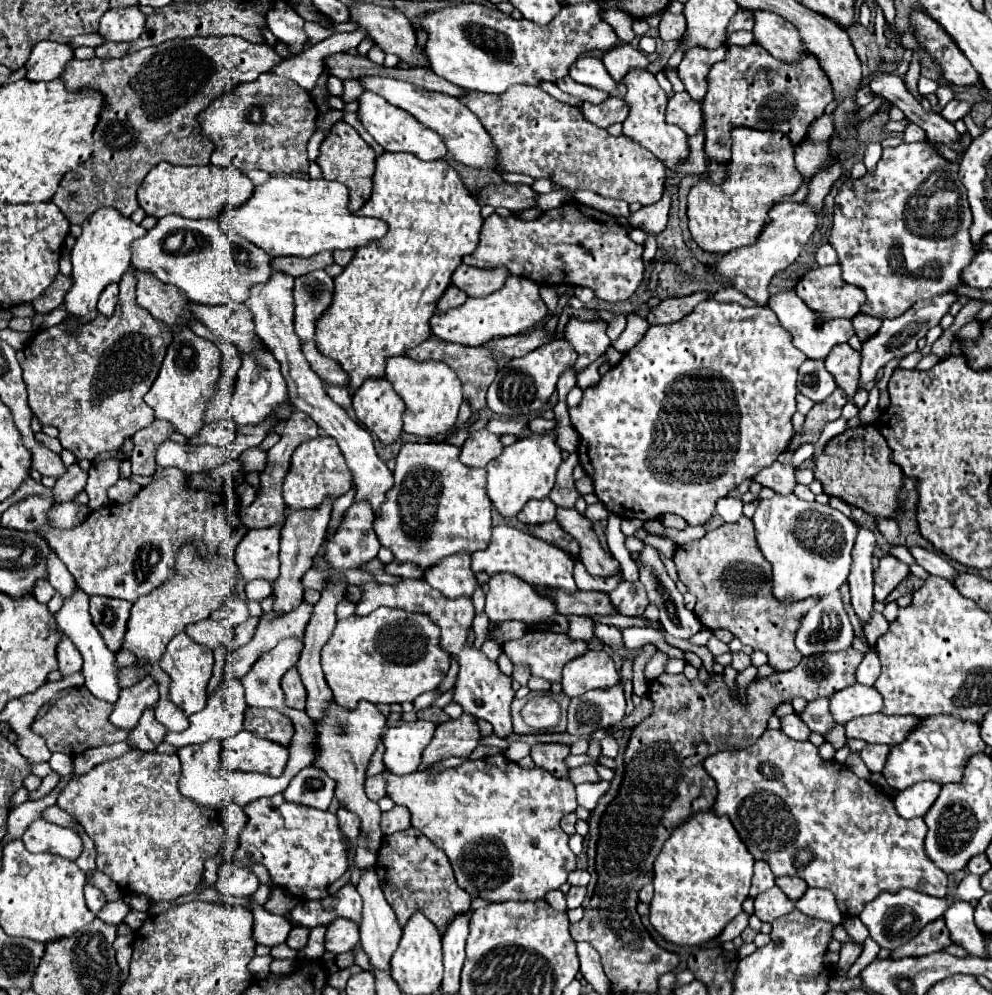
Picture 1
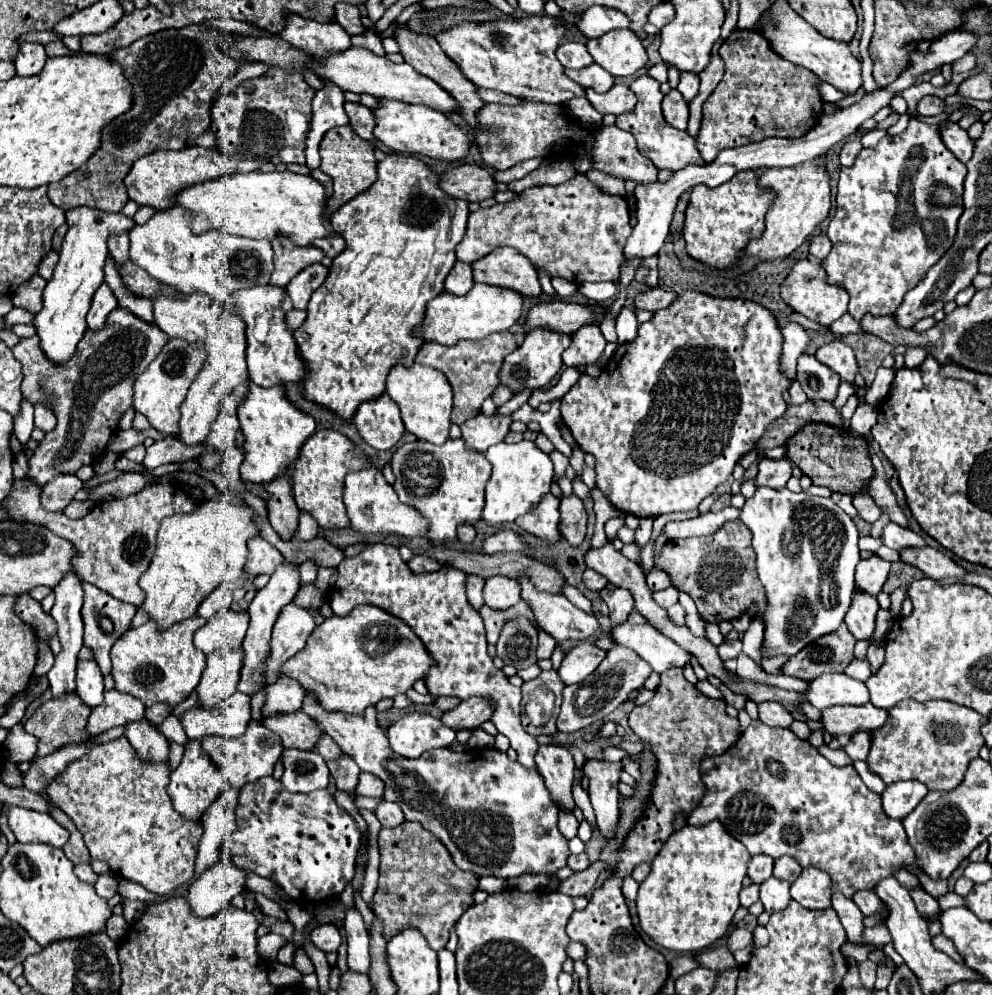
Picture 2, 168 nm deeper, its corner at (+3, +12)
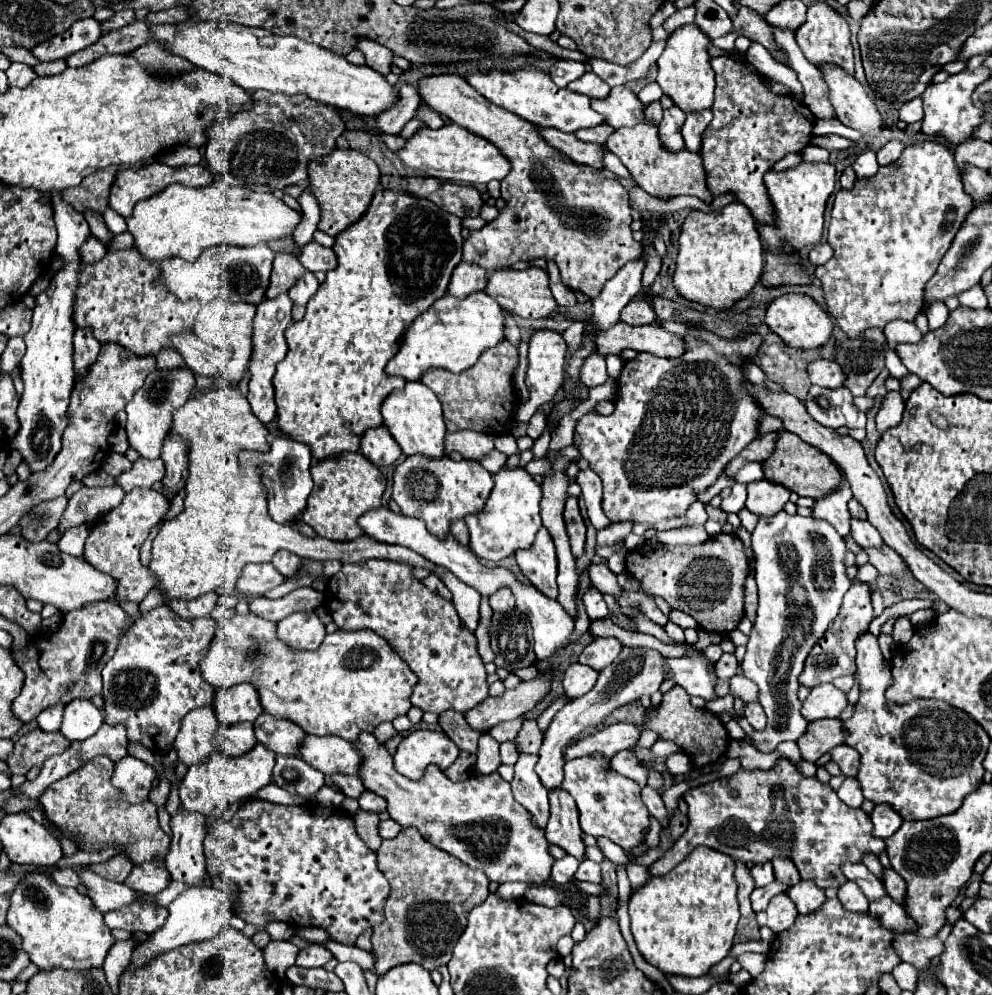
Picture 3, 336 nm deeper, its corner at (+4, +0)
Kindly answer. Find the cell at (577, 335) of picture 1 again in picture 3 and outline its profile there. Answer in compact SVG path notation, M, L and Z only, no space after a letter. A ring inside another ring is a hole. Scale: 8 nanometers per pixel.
M591 354L587 360L585 360L585 366L581 368L581 380L585 386L593 388L593 386L599 386L599 384L605 384L609 378L607 374L607 368L605 368L605 358L601 358L601 354Z

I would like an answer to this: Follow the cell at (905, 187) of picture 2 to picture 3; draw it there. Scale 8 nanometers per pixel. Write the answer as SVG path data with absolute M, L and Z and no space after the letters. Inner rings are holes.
M929 140L907 146L897 162L881 166L871 180L857 180L853 190L839 190L833 202L827 238L835 254L827 264L815 270L815 278L821 280L825 290L829 314L837 320L839 328L849 338L857 338L861 330L873 326L885 328L885 324L897 318L915 320L923 308L925 284L937 272L941 258L971 210L973 200L963 190L953 154L949 154L945 146L937 146L937 142Z

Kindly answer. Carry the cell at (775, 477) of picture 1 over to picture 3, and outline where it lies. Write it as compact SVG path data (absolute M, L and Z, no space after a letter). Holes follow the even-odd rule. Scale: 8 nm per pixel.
M767 480L751 482L747 484L745 508L757 516L773 516L783 510L783 506L789 500L789 494L791 492L787 488Z

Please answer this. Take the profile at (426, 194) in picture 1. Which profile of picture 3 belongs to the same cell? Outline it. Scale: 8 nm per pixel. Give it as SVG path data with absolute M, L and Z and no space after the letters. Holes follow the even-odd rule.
M381 190L373 196L373 202L369 206L369 210L363 214L361 220L357 220L353 226L349 226L347 230L343 230L337 238L335 238L335 254L337 254L337 268L333 272L327 272L327 280L319 286L319 290L315 292L315 296L307 302L307 312L299 322L293 322L287 330L285 330L285 338L289 344L289 352L285 356L285 360L281 360L277 364L277 372L273 378L273 388L275 388L275 404L277 404L277 428L295 442L303 442L309 446L311 454L315 460L325 460L331 456L339 456L343 452L357 452L361 446L361 436L365 434L367 428L377 428L381 426L381 404L383 400L393 392L393 390L401 390L405 386L403 378L393 378L387 376L383 370L387 366L387 362L397 354L401 340L405 336L405 330L413 324L413 320L423 314L437 298L447 294L447 286L449 286L449 278L453 268L461 262L461 218L439 210L439 206L433 206L429 200L425 198L413 198L411 194L403 194L403 192L391 192L391 190Z

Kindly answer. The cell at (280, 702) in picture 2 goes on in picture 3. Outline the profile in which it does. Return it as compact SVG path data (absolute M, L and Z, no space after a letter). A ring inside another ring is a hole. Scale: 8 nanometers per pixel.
M265 714L257 718L255 734L265 748L283 756L295 756L305 738L305 732L299 726L293 726L293 722L265 718Z

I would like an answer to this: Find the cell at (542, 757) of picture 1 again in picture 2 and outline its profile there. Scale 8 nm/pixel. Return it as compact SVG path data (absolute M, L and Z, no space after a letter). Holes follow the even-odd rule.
M548 744L548 746L538 748L534 760L560 810L572 812L574 810L574 800L572 800L574 756L572 752L566 746Z

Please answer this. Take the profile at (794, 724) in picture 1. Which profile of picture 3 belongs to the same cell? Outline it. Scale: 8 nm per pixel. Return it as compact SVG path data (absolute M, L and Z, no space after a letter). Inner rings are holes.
M749 702L749 704L747 704L747 708L745 708L745 718L747 718L747 722L753 726L753 730L763 730L763 728L765 728L767 718L765 718L765 712L763 712L763 708L761 708L759 702Z

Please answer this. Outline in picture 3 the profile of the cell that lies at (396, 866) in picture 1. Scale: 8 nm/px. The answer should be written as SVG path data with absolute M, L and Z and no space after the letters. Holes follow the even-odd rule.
M403 828L397 838L383 840L381 848L377 850L377 860L379 870L391 884L391 896L385 902L385 922L381 926L375 926L371 936L373 956L377 958L375 974L383 976L387 970L407 962L421 964L429 972L447 964L451 960L453 946L467 926L469 910L485 902L485 898L489 896L489 880L485 878L485 874L481 874L481 870L471 870L451 854L439 850L437 846L421 838L421 834L417 834L417 830L413 828Z

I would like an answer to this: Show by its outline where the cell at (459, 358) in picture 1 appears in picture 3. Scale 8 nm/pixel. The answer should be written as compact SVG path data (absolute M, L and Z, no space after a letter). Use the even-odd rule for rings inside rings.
M507 340L499 342L497 346L485 350L477 364L465 374L449 374L447 370L429 370L421 382L429 386L443 406L443 418L449 432L455 430L475 430L483 434L507 434L511 432L513 424L513 410L515 410L515 386L513 386L513 372L519 366L517 348Z

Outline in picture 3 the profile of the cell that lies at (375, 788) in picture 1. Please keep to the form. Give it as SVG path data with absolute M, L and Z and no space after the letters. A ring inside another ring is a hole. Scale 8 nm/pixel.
M365 790L363 794L361 794L361 798L359 798L359 806L363 808L363 810L367 810L367 812L385 812L387 810L387 802L385 802L385 798L381 798L379 794L373 794L371 790Z

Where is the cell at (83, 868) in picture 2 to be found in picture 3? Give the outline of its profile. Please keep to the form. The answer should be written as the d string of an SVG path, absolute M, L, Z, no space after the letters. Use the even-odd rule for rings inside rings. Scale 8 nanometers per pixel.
M65 868L65 870L55 870L49 874L53 882L57 882L59 886L73 886L77 888L79 882L77 882L77 874L71 870L71 868Z

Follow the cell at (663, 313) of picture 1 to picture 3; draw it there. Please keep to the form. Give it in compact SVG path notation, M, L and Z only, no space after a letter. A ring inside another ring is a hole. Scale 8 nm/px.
M633 300L625 306L625 310L621 310L619 320L629 326L645 326L655 322L655 312L645 300Z

